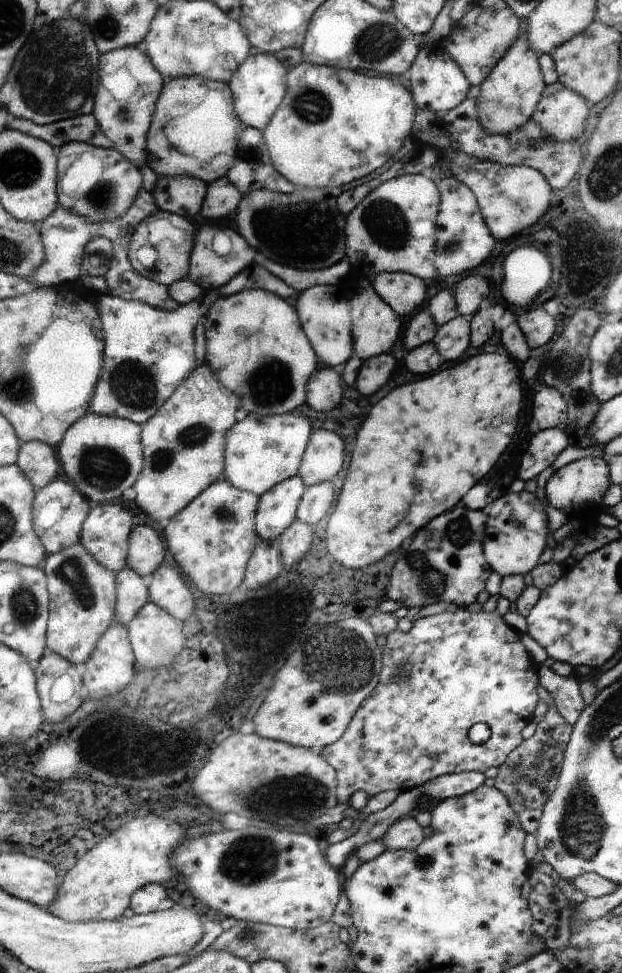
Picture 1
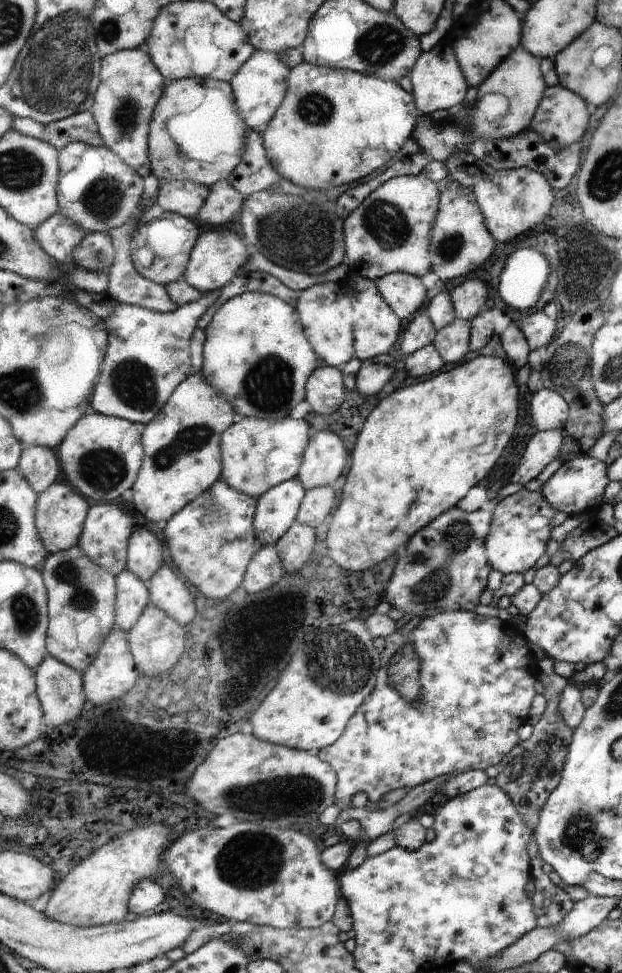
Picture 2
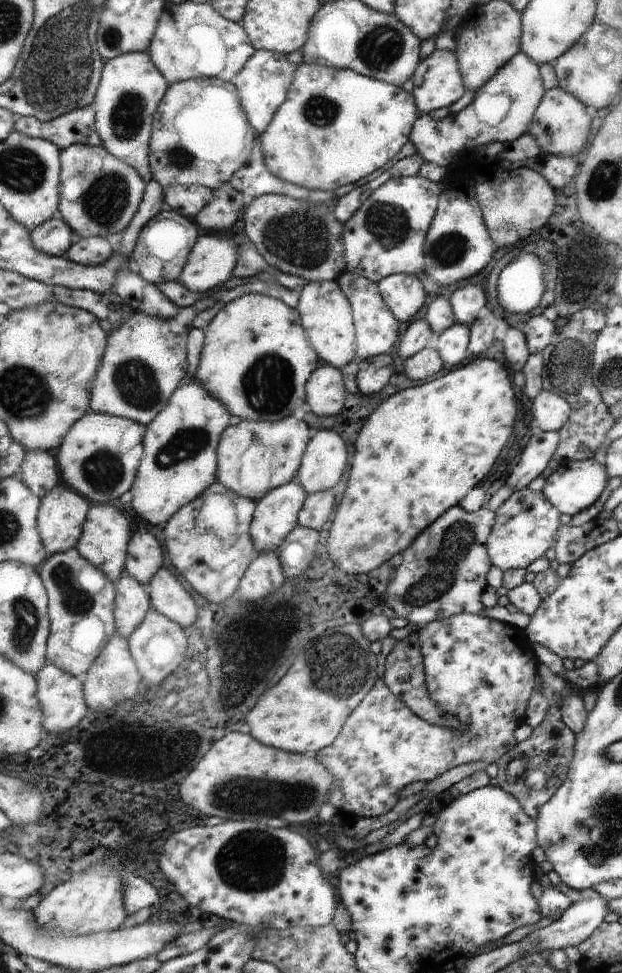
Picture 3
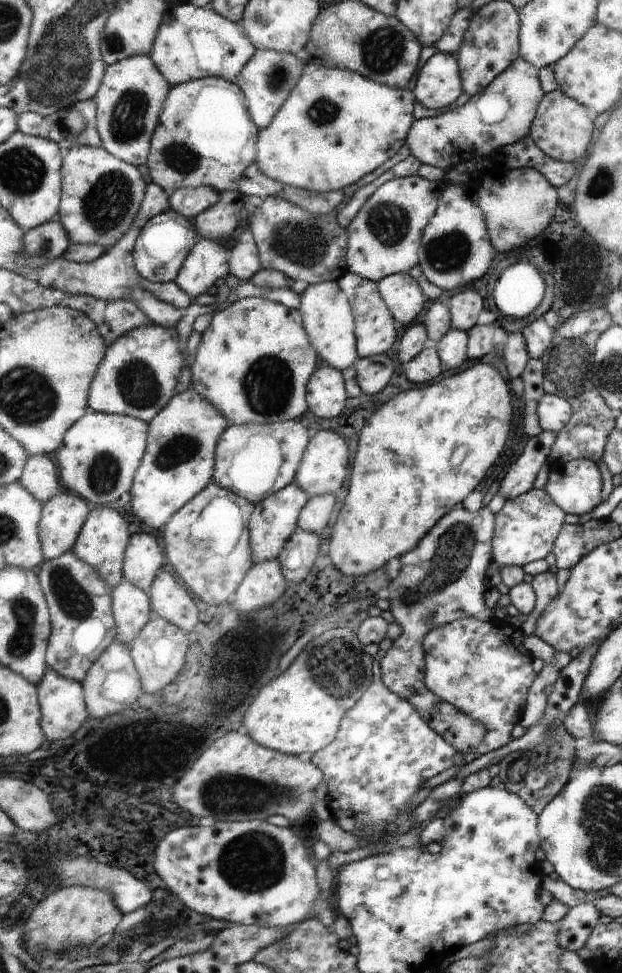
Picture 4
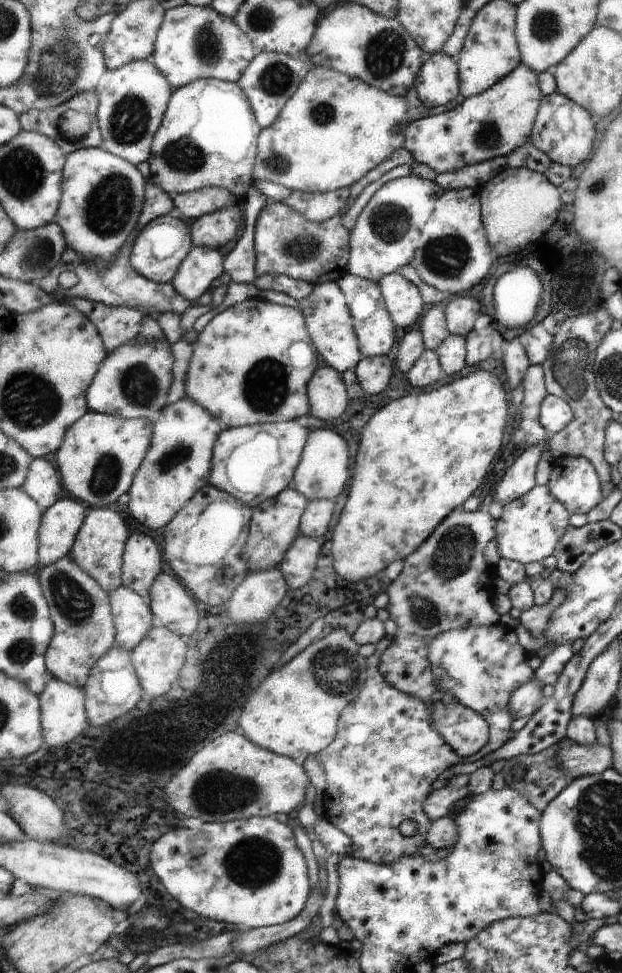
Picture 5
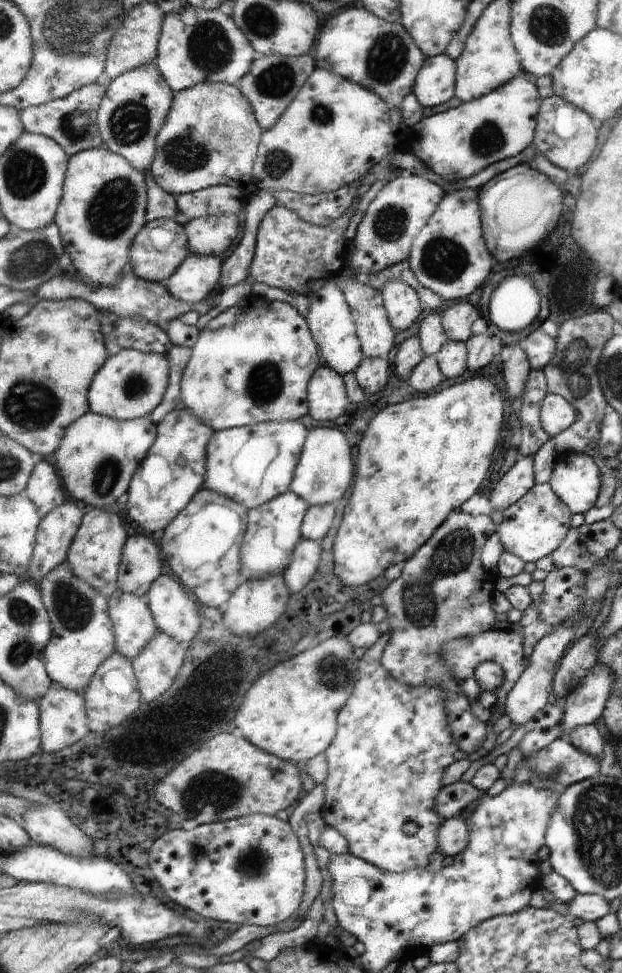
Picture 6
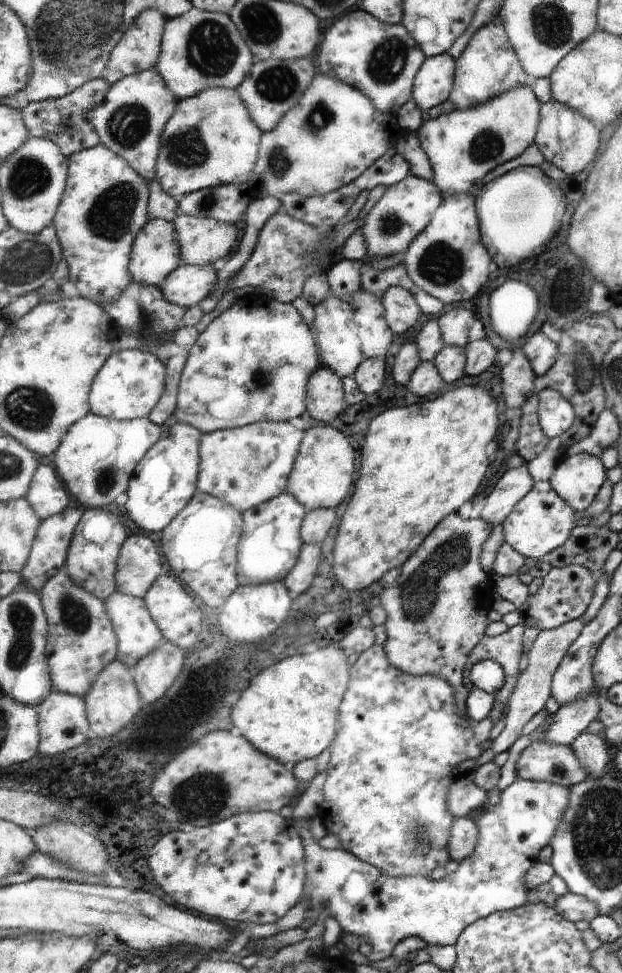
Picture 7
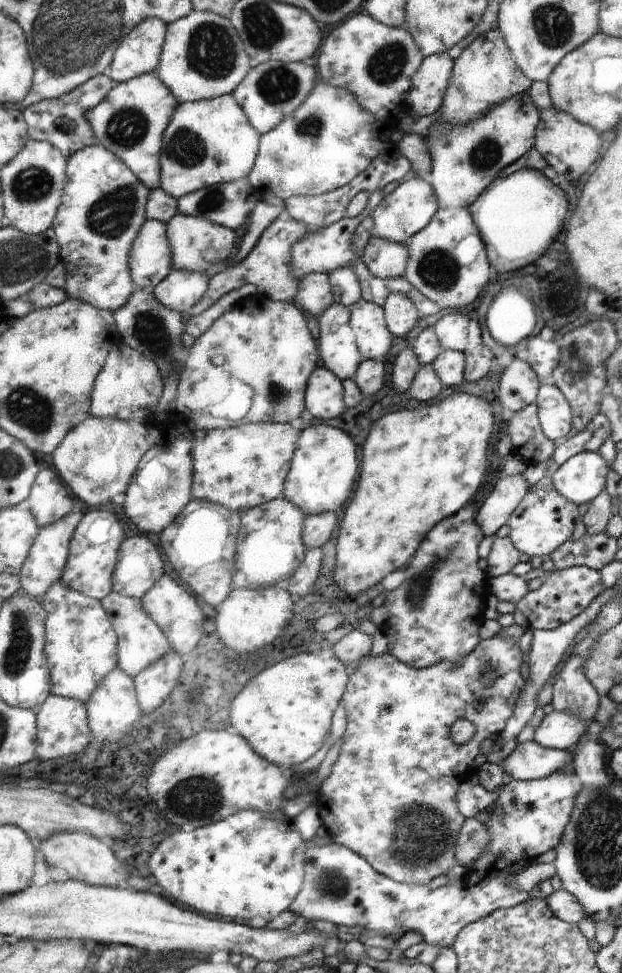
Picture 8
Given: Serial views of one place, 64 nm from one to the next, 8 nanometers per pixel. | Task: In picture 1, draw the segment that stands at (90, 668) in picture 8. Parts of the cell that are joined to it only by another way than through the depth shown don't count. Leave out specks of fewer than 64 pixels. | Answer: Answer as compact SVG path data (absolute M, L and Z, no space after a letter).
M77 544L63 552L51 554L45 560L45 574L49 578L51 592L51 618L49 618L49 652L61 654L77 666L85 666L93 652L97 650L105 632L109 632L111 620L115 616L117 576L105 568L85 544Z

